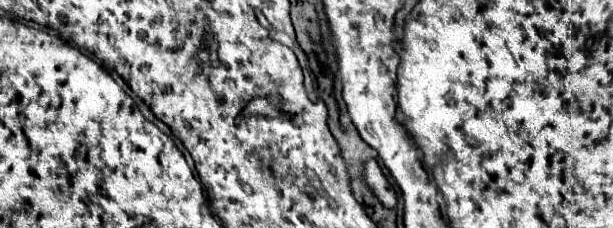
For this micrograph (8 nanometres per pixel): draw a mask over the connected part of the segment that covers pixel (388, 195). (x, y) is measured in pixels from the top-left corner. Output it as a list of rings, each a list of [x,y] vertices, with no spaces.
[[[369,159],[364,163],[364,169],[365,175],[367,175],[367,177],[364,177],[365,181],[374,195],[379,201],[382,201],[384,207],[394,209],[397,205],[396,194],[384,176],[378,162],[375,159]]]

